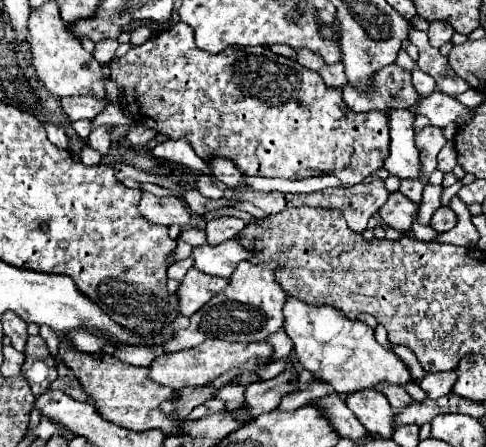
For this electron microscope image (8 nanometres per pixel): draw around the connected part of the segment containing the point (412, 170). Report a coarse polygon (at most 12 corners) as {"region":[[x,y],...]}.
{"region":[[389,110],[391,154],[385,170],[401,180],[419,178],[413,112]]}

